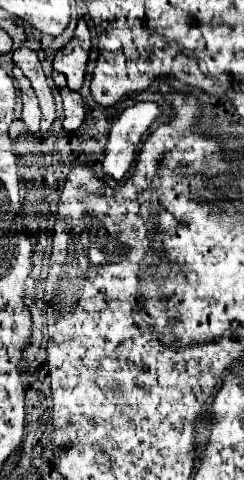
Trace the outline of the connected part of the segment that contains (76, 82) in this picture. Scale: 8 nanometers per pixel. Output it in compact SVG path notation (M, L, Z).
M81 21L81 25L75 31L75 37L63 49L59 49L59 53L53 59L53 69L65 73L67 85L73 91L79 91L83 87L89 49L91 49L91 33L87 29L87 23Z

